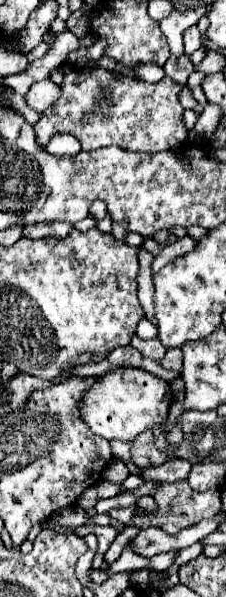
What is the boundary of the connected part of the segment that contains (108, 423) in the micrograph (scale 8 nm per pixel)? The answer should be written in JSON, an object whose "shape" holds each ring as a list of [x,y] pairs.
{"shape":[[[120,368],[104,374],[102,380],[86,392],[82,400],[82,420],[94,434],[106,440],[134,442],[142,430],[154,430],[168,422],[170,402],[172,394],[166,380],[138,368]]]}

